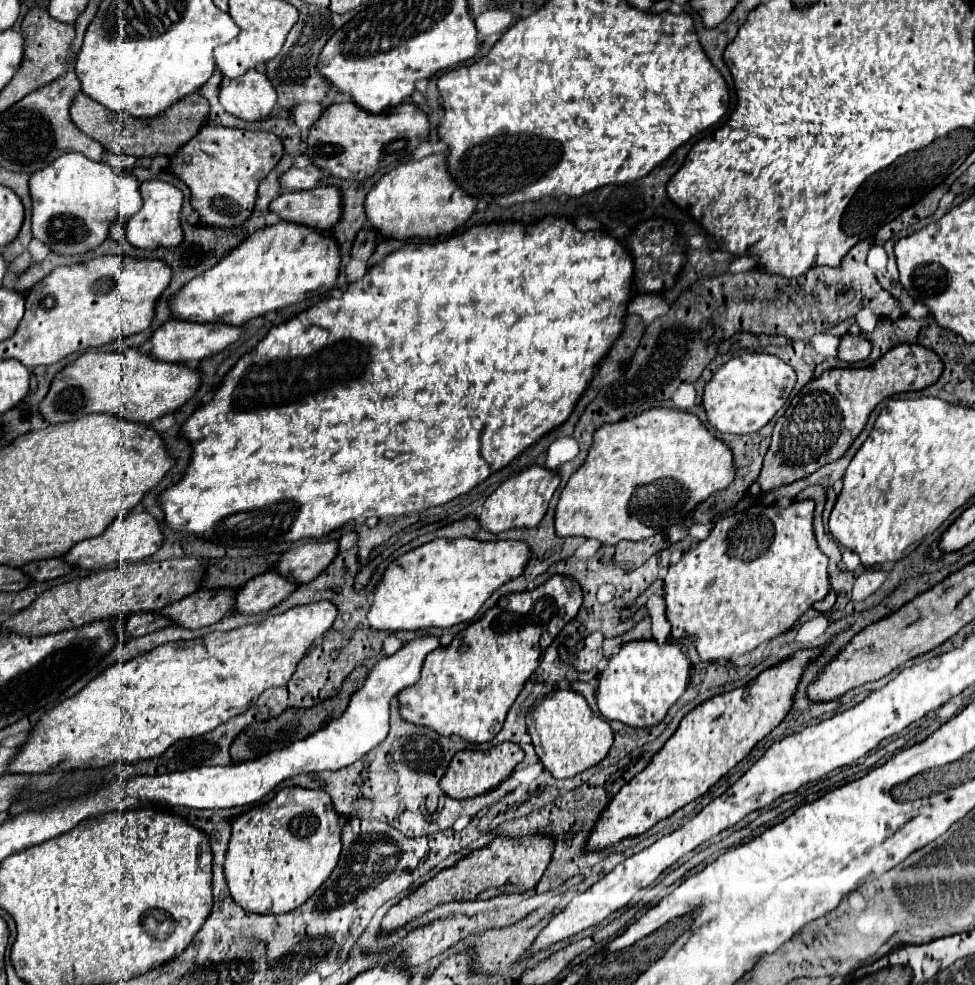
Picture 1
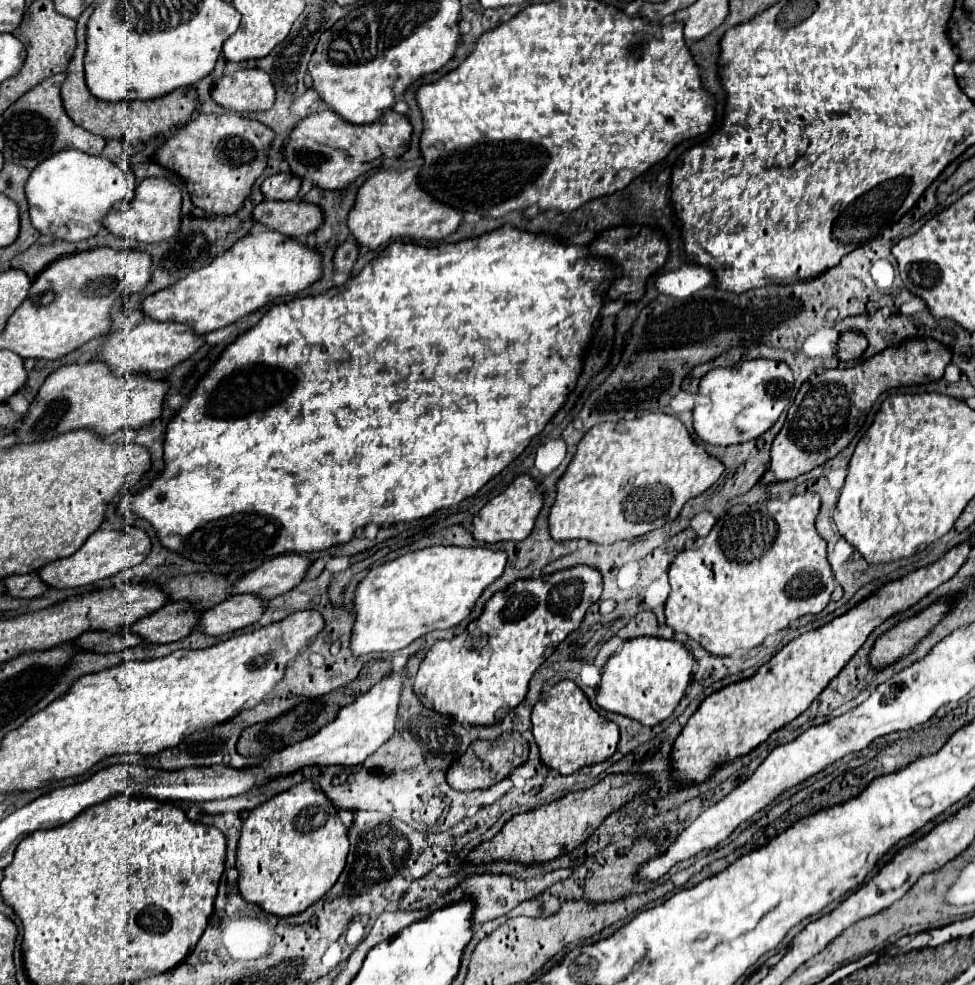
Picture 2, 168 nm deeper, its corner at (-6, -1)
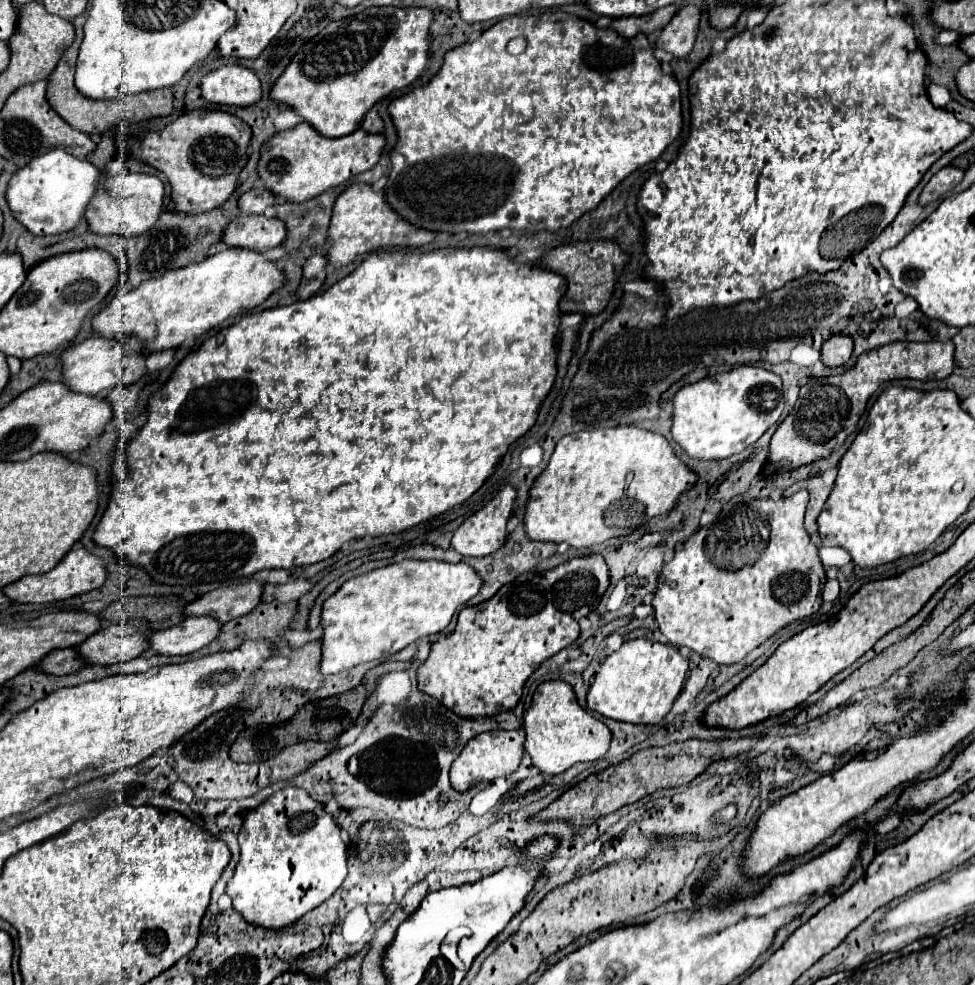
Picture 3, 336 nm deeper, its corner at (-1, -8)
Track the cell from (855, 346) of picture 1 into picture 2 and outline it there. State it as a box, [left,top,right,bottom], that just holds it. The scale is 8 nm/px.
[837,331,867,361]

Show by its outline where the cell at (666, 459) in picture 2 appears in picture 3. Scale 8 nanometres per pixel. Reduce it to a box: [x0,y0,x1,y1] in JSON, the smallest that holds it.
[524,426,696,548]

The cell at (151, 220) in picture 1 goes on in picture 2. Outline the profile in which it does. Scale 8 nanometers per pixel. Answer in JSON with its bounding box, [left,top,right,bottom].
[103,177,181,243]

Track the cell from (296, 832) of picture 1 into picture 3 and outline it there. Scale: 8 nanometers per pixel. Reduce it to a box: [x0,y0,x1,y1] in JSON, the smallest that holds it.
[226,786,348,928]

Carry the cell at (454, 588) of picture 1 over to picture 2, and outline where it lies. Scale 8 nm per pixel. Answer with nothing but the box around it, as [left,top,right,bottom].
[351,545,507,653]

